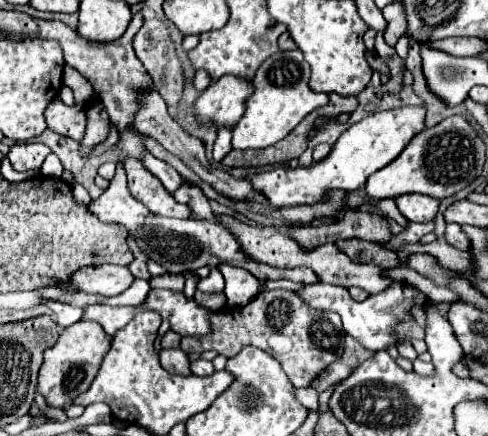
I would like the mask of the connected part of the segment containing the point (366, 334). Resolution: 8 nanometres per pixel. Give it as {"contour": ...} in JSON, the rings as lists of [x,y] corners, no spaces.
{"contour":[[[401,280],[393,282],[387,290],[379,292],[379,294],[371,294],[363,302],[355,302],[349,296],[347,288],[333,286],[333,284],[321,284],[321,282],[305,284],[301,290],[297,290],[297,296],[313,310],[337,312],[343,320],[345,332],[371,352],[387,350],[389,346],[397,346],[401,342],[423,340],[425,338],[425,324],[427,324],[427,310],[435,308],[447,320],[447,312],[453,304],[453,302],[433,302],[417,286],[401,282]]]}

